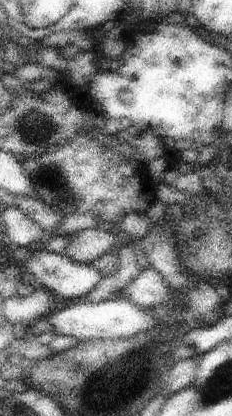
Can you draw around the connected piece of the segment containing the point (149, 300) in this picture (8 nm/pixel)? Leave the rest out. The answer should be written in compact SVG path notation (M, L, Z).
M151 265L142 269L140 275L126 289L125 295L134 305L138 307L176 307L176 301L172 297L171 286Z

